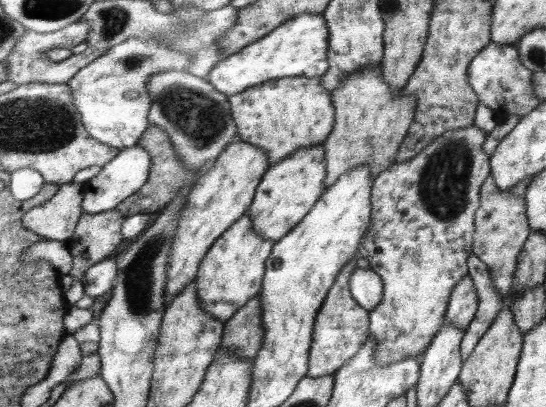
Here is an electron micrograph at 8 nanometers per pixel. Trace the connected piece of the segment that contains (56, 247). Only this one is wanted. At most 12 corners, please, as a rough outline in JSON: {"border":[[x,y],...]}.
{"border":[[42,239],[24,254],[28,264],[47,260],[64,275],[74,268],[69,241]]}

